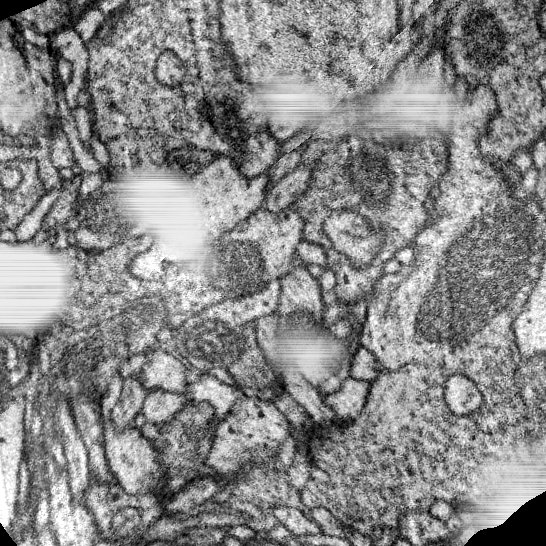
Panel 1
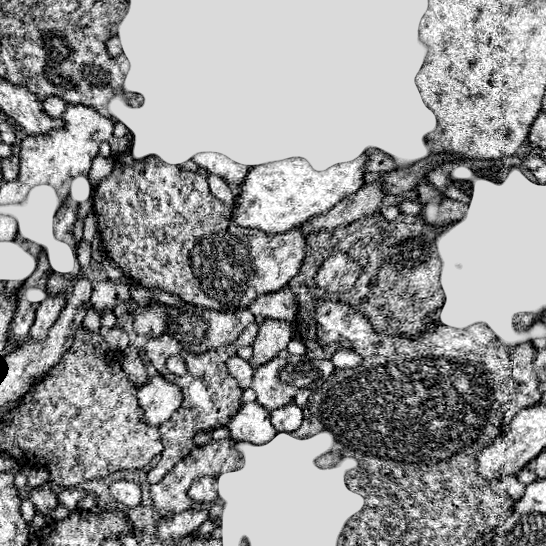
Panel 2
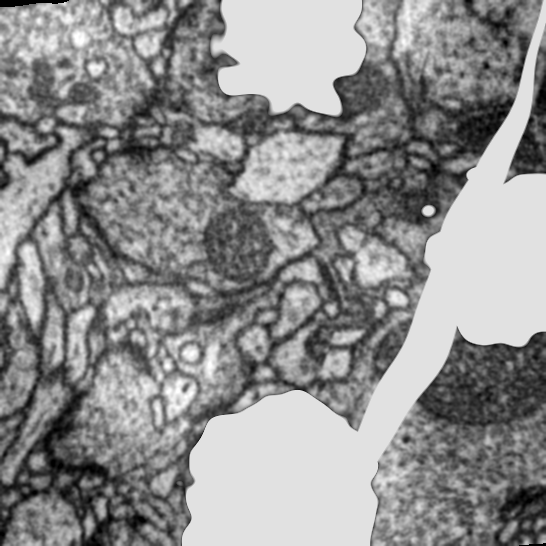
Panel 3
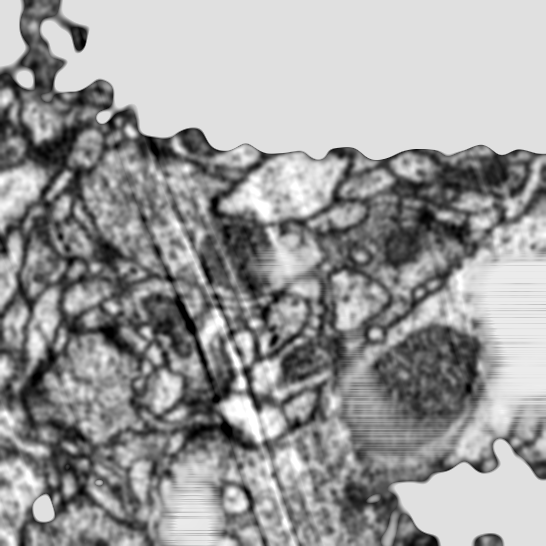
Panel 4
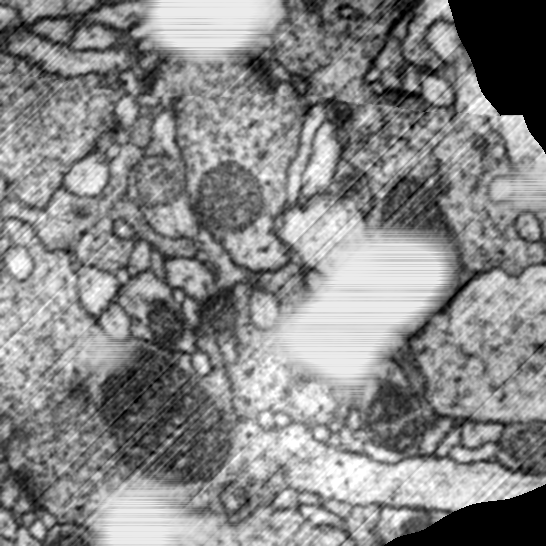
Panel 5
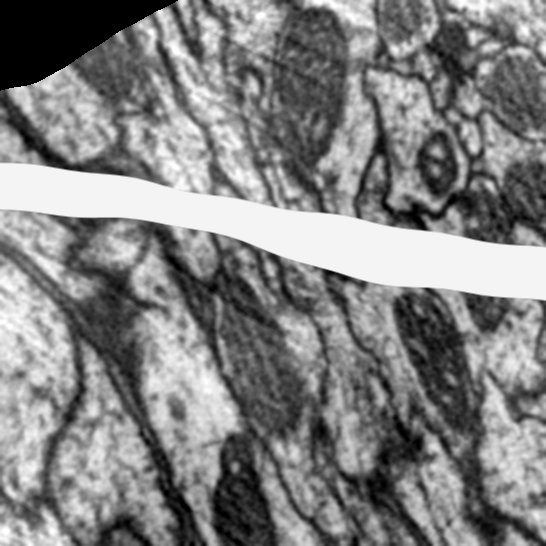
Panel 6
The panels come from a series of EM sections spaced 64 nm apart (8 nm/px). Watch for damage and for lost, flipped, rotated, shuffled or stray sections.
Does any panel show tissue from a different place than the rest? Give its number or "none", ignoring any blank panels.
6

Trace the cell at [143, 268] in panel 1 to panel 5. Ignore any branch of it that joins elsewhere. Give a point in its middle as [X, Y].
[328, 233]

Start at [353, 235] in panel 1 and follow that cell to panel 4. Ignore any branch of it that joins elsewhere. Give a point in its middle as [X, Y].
[356, 299]

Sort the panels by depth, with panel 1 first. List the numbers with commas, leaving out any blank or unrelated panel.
1, 4, 3, 2, 5

